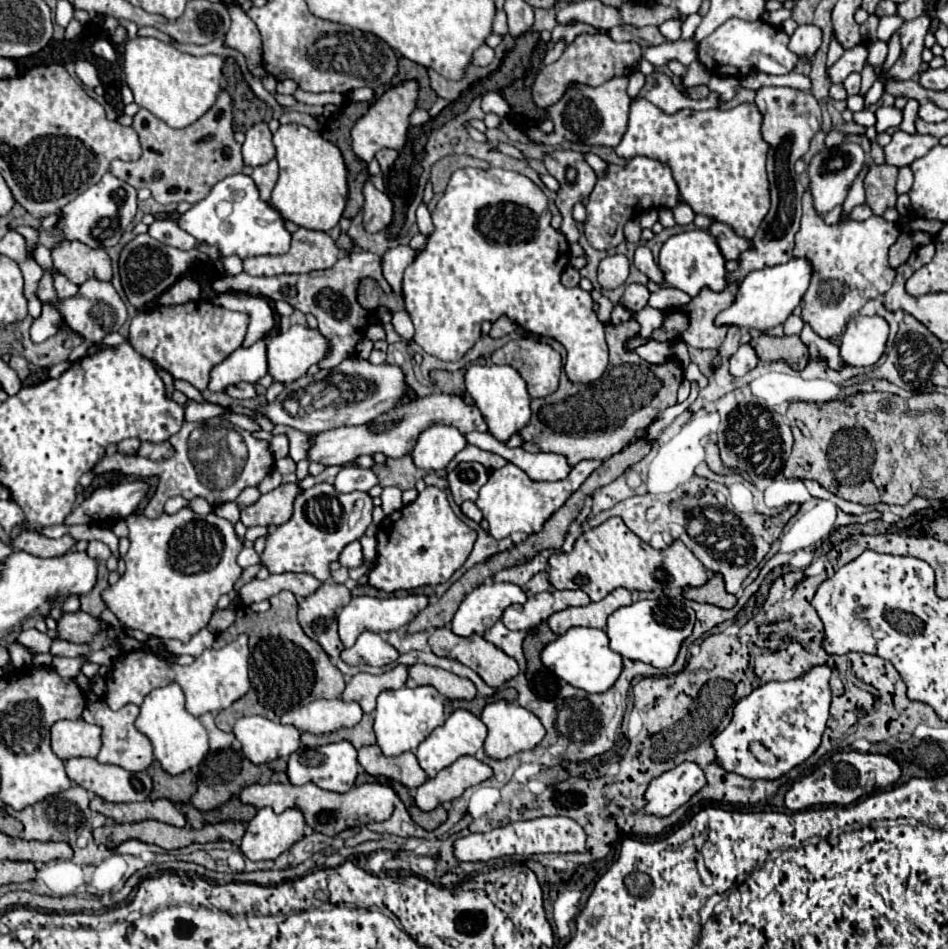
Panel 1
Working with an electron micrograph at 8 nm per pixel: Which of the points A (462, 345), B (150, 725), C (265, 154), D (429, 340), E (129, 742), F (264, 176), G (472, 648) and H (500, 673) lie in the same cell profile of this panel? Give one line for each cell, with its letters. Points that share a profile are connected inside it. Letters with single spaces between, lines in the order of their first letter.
A D
B
C
E
F
G H

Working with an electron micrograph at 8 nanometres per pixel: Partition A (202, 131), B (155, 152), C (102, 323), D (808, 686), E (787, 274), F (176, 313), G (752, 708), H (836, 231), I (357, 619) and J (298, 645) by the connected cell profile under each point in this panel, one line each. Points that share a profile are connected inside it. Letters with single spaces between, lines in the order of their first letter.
A B
C
D G
E
F
H
I
J

